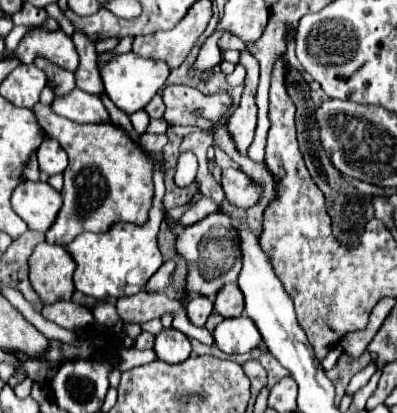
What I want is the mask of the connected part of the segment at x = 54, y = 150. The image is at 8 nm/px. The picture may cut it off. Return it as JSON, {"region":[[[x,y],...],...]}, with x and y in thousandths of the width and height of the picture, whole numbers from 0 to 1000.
{"region":[[[116,332],[96,356],[96,400],[101,400],[101,414],[111,414],[116,424],[156,419],[171,400],[166,366],[151,356],[151,346]]]}

